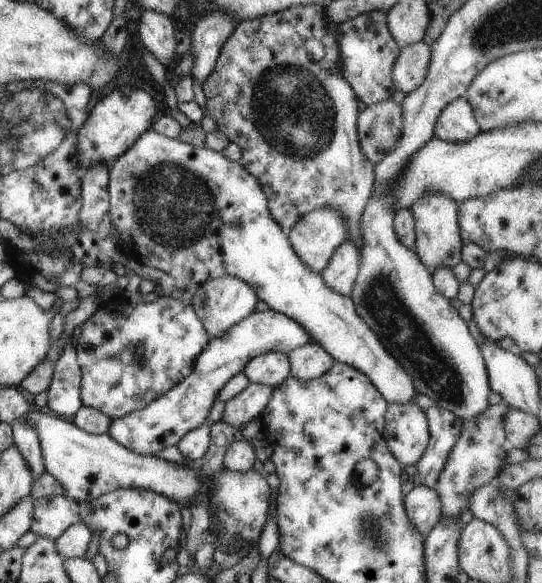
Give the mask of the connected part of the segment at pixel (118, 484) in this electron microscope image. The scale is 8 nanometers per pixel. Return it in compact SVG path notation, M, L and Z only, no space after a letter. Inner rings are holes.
M32 407L21 418L25 418L37 434L45 472L61 484L62 496L75 502L91 502L113 489L136 488L162 494L165 498L188 507L201 486L197 470L187 465L131 452L111 440L107 433L87 434L73 426L73 423L45 409L37 410Z

